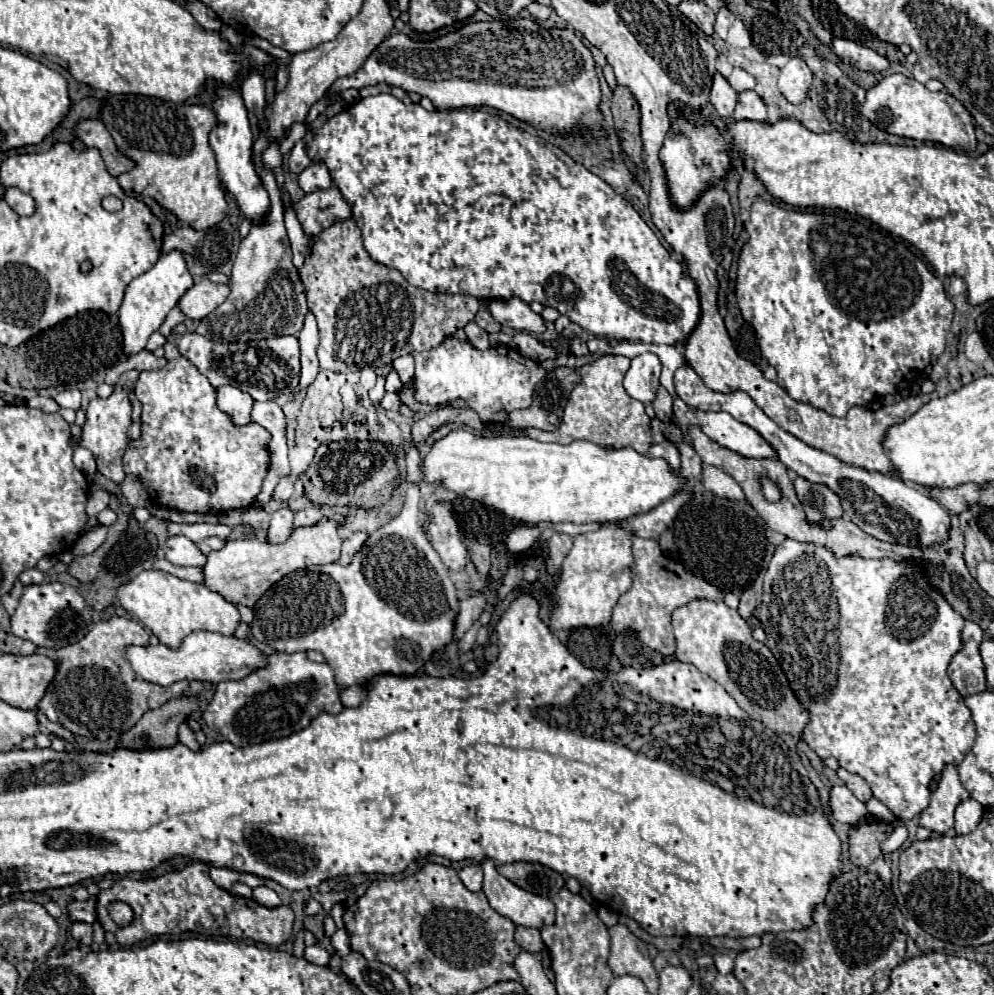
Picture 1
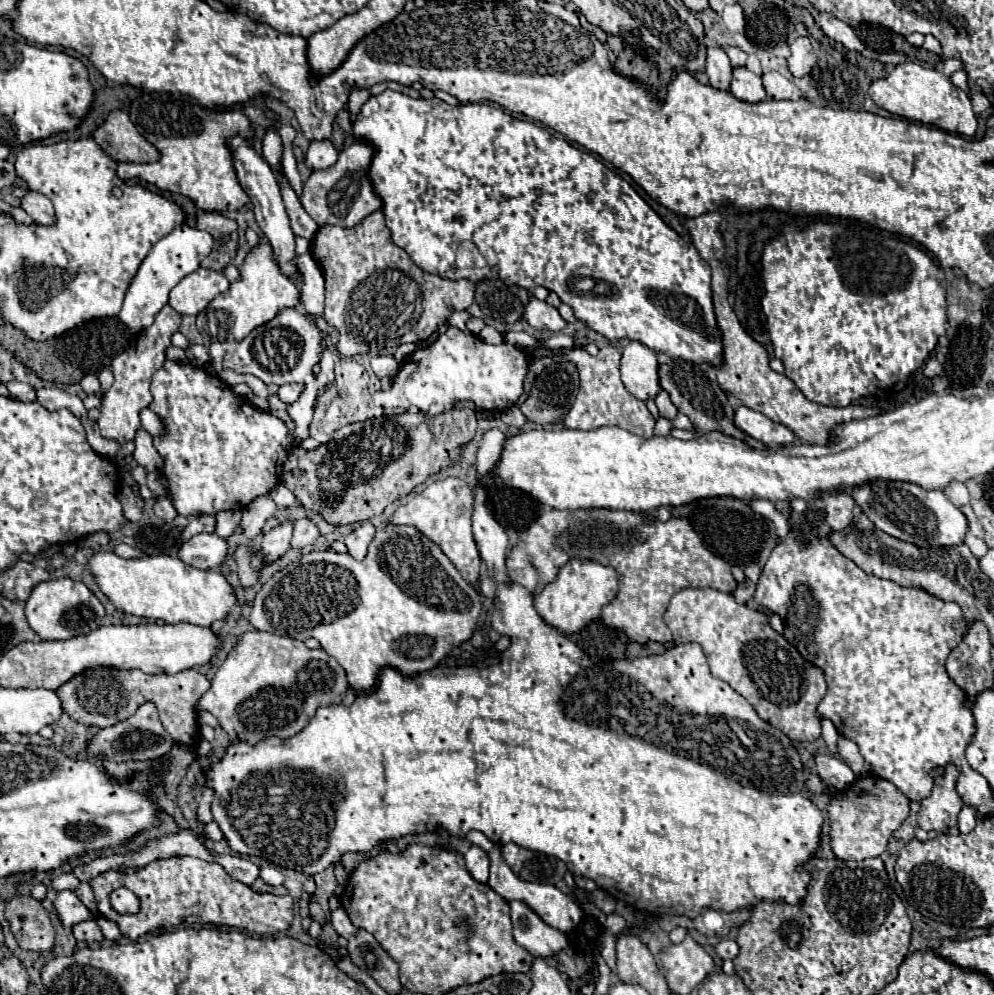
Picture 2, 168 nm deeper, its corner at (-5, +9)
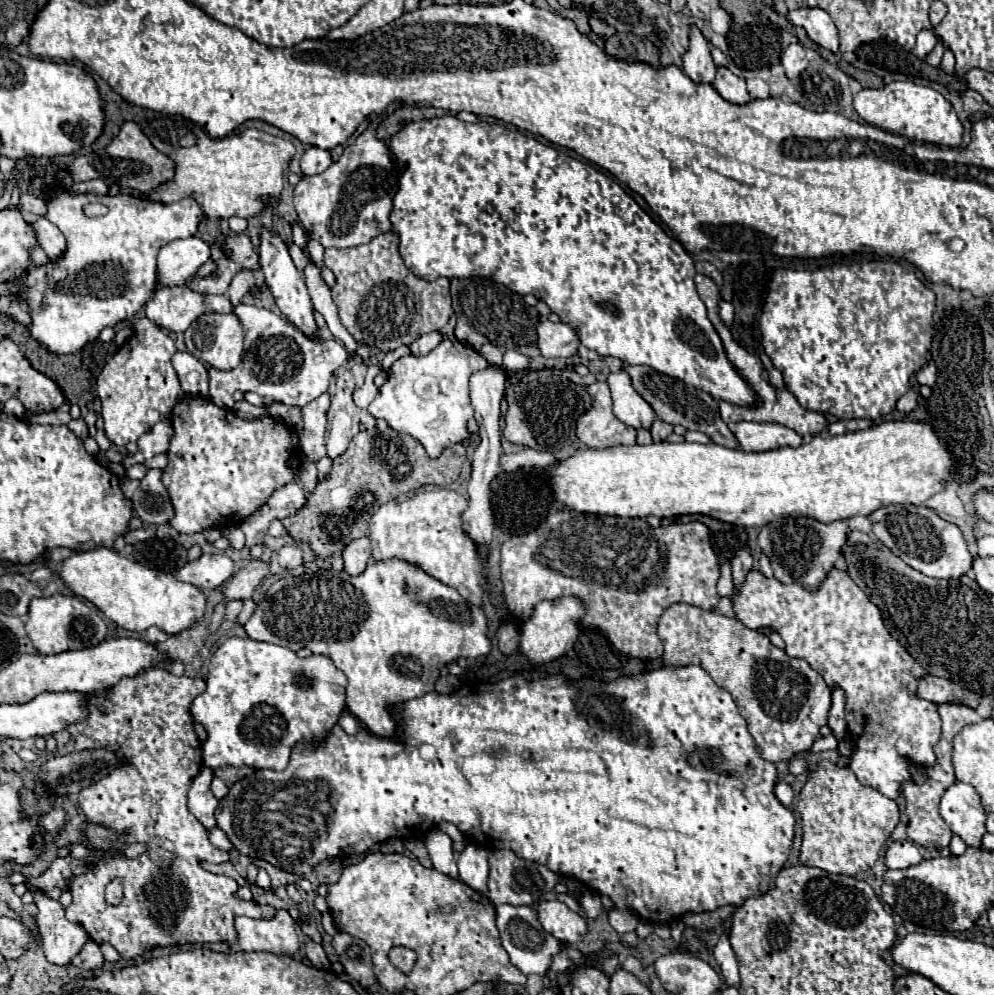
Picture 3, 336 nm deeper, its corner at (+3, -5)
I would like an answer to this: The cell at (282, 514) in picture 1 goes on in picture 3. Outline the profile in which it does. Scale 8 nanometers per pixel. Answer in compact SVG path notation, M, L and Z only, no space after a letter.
M260 560L248 562L242 570L238 570L224 588L226 600L246 600L252 596L254 588L260 584L260 580L268 574L268 564Z

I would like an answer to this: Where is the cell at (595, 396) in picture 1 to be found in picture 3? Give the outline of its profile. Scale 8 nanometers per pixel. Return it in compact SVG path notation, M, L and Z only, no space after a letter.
M606 382L588 386L592 408L578 420L578 440L588 448L610 448L618 444L636 444L636 430L622 424L612 412L612 398Z

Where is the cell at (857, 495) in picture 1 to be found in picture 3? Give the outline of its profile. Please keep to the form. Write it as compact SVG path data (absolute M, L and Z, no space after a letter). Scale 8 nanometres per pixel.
M886 506L870 514L874 534L888 546L896 556L900 556L914 570L932 578L958 578L972 570L972 554L966 548L960 528L952 522L942 520L934 510L926 506Z

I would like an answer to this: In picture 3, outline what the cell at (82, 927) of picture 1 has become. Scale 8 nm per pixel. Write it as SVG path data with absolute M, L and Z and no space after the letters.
M88 940L84 944L84 948L80 950L80 954L74 956L72 960L74 966L82 968L82 970L96 970L96 968L102 968L104 966L104 956L102 956L102 950L96 942Z

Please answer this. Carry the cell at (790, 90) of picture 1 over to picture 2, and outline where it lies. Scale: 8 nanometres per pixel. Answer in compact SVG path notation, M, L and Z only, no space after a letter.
M796 38L790 46L792 54L788 58L788 68L792 72L792 76L796 78L802 78L806 74L810 74L810 70L814 68L816 64L816 56L812 52L812 46L810 46L810 40L808 38Z

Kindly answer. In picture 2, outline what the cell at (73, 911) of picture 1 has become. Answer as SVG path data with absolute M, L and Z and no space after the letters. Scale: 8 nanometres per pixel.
M70 890L60 892L58 898L56 898L56 902L54 902L54 906L56 906L56 912L58 912L58 916L60 916L60 920L62 920L64 926L74 926L74 924L78 924L82 920L90 920L92 918L92 914L88 912L88 908Z

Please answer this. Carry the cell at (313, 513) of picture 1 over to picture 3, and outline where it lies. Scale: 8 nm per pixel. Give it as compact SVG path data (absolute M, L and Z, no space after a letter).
M286 544L280 552L278 552L278 564L282 566L282 568L288 568L288 570L292 570L292 568L298 568L300 564L302 564L302 550L300 550L300 546L298 544Z

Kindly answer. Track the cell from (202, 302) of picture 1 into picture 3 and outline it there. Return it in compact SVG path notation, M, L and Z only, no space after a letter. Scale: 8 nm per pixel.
M162 286L146 304L144 316L170 332L184 332L206 310L230 314L232 304L228 296L204 296L184 286Z

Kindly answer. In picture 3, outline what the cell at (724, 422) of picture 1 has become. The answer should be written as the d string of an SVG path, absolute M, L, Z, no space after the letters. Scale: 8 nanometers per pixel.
M738 422L734 426L734 436L746 452L764 452L780 446L800 446L802 436L782 424L764 424L764 422Z

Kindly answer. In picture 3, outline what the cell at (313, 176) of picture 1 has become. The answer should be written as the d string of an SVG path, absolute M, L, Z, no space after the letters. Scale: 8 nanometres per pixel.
M308 148L302 158L300 158L300 166L302 166L302 174L306 176L314 176L314 174L322 174L328 166L332 164L330 152L322 150L322 148Z

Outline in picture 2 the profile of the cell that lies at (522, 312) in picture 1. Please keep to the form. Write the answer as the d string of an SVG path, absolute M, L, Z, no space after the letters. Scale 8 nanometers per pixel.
M530 296L530 302L526 302L524 306L524 320L530 326L546 332L560 332L566 326L564 318L558 314L556 308L552 308L546 302L540 302L534 296Z

